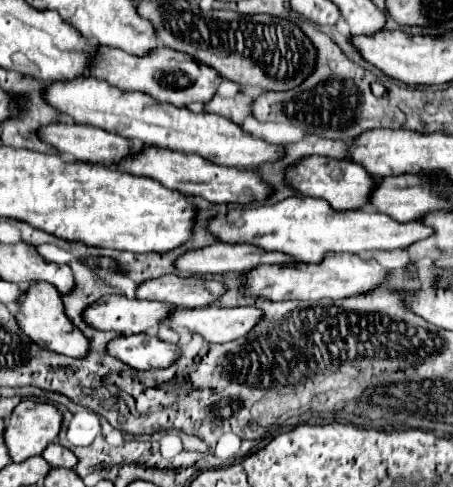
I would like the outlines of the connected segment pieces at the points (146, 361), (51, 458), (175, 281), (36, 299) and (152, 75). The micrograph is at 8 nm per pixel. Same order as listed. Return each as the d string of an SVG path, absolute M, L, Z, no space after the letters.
M148 334L120 336L108 344L108 352L136 370L170 368L180 358L180 348L176 344L162 342Z
M54 442L54 444L50 444L46 450L44 450L44 454L42 454L44 458L46 458L46 462L50 464L50 466L64 466L64 468L74 468L76 464L78 464L78 458L74 456L74 452L70 452L68 448L64 448L64 446L60 446L58 442Z
M166 274L140 284L136 294L142 300L170 302L178 308L204 308L216 304L224 292L226 286L210 278Z
M46 282L30 284L26 290L26 296L18 302L18 306L20 306L20 316L16 318L18 326L40 348L52 350L56 354L64 354L70 358L84 358L90 352L90 340L70 322L70 318L66 318L62 296L58 294L58 290L54 290L54 286L48 286Z
M100 46L96 60L92 62L92 74L100 80L110 82L110 86L116 86L120 90L138 90L144 94L150 94L158 102L168 102L174 106L188 106L190 102L208 104L222 82L222 76L202 62L194 60L192 56L184 52L176 52L172 48L156 48L144 58L136 58L128 52L122 52L118 48Z

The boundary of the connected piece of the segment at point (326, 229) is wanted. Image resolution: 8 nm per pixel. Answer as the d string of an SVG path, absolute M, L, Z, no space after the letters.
M286 198L278 204L264 204L260 208L242 208L228 212L226 220L212 218L208 224L210 232L218 234L222 242L248 242L264 250L278 250L298 258L300 262L318 264L328 252L370 252L370 250L406 250L418 240L434 234L430 226L422 222L398 222L376 210L334 210L322 198Z

